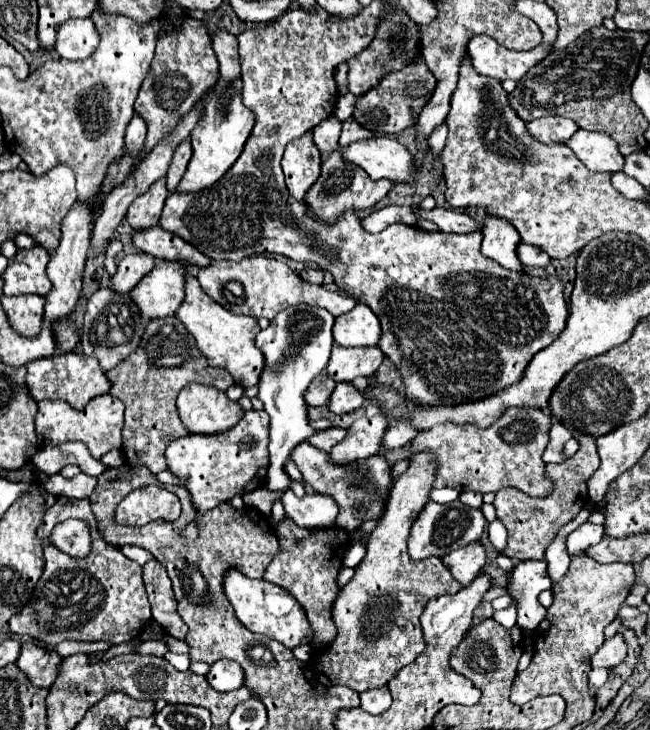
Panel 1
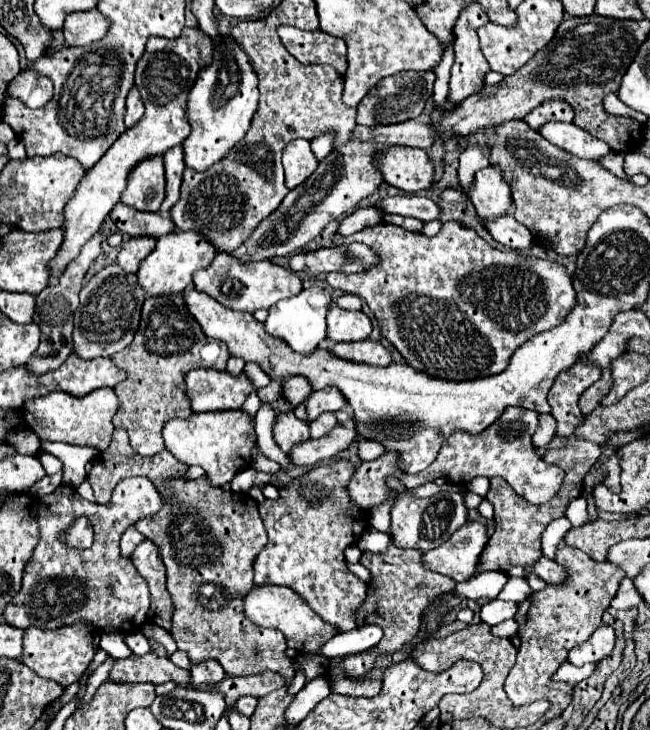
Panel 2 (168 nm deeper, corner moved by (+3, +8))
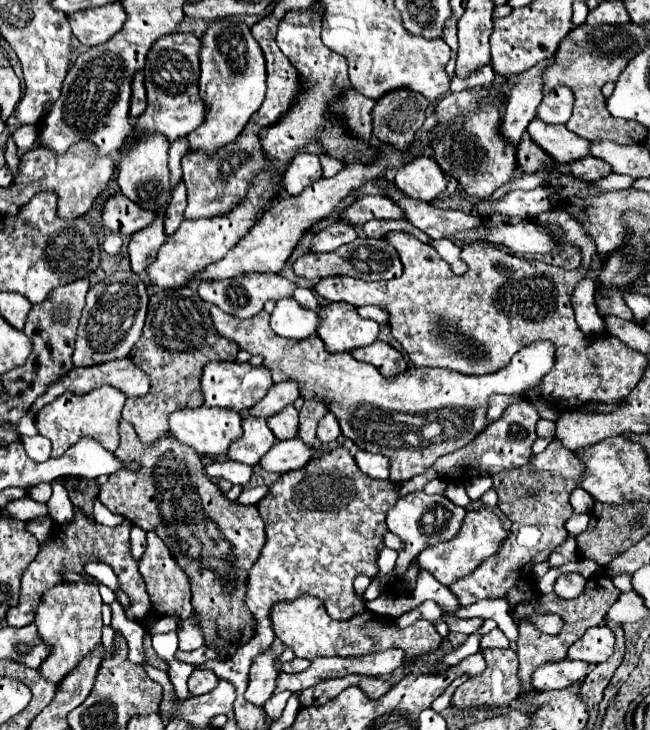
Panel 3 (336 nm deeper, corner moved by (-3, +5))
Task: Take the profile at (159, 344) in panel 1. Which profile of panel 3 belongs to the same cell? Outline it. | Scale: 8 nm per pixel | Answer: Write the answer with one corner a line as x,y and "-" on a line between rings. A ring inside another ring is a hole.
190,286
178,290
158,290
150,296
148,316
142,338
128,358
150,376
150,392
142,398
128,398
122,418
130,422
142,444
156,444
168,436
168,416
182,408
200,408
200,374
208,362
234,362
238,344
222,338
208,312
208,304
200,300

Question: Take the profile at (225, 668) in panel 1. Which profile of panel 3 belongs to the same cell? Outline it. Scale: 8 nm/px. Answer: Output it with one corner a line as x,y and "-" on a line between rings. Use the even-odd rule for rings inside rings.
194,670
188,678
188,690
192,696
208,694
212,688
216,688
218,682
220,678
212,670

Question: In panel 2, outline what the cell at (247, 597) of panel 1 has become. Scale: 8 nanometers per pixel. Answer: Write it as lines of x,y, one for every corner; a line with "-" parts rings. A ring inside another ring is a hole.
276,585
254,587
244,597
244,613
252,623
256,623
260,627
272,627
272,629
282,631
286,637
286,645
296,651
304,651
304,653
320,651
320,647
328,639
332,639
336,633
340,633
334,625
326,623
320,615
316,615
310,609
310,605
302,597
298,597
298,593
294,593
292,589
286,589
286,587
276,587

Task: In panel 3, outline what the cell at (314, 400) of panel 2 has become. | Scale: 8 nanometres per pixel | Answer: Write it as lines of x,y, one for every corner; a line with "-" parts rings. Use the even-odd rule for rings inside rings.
306,400
302,410
300,410
300,438
306,444
314,444
316,442
316,426
320,422
320,418
328,414
328,408
324,402
320,400

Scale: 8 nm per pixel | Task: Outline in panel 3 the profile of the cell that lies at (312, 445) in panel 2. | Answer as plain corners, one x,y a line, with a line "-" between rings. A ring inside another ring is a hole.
300,438
276,442
272,450
262,458
260,466
268,472
292,472
304,468
308,462
312,462
318,456
318,448
304,444

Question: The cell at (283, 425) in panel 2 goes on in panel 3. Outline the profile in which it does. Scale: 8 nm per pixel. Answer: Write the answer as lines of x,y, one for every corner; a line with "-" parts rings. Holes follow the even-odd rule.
286,406
282,412
274,414
272,418
268,418
268,426
274,432
274,436
278,440
290,440
298,436
298,428
300,428
300,418
298,418
298,410
294,406

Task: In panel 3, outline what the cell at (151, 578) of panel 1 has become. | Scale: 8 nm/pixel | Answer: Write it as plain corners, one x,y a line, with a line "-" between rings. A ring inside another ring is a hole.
148,532
146,536
148,536
148,546
146,546
146,552
144,552
144,556
140,558
138,564
140,564
140,574
144,576
144,582
146,582
146,590
148,590
150,600
152,600
154,614
158,614
158,616
178,616
180,622
182,622
182,620
190,618
190,614
192,614
188,576
176,566
168,548
164,546
164,542
154,532

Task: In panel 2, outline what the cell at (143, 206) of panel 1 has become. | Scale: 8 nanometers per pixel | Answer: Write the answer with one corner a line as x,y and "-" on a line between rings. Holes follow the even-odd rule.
162,155
140,161
128,177
128,185
122,191
122,203
138,211
158,211
164,201
164,163

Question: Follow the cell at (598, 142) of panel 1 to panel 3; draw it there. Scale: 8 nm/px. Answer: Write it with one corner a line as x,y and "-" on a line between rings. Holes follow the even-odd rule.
532,120
528,134
536,144
540,144
556,162
570,164
574,160
588,156
588,140
576,136
566,126
546,124
542,120

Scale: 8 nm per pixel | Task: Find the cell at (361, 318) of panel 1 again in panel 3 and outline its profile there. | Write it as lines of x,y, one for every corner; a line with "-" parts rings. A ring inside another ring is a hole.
334,302
320,310
320,326
318,336
324,340
328,352
350,352
354,348
362,348
372,344
378,338
378,324
374,320
360,318
356,308
346,302

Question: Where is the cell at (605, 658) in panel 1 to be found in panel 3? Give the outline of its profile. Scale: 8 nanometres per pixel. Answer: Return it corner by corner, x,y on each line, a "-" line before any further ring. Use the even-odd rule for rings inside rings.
608,626
590,628
578,642
568,650
570,660
582,660
588,664
600,664
614,652
614,634

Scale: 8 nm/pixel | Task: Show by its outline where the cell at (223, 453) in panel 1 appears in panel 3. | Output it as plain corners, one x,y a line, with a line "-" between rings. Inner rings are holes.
184,408
176,410
170,416
170,434
180,440
182,444
188,444
198,456
216,456
216,462
224,462
224,452
228,452
228,444
232,440
238,440
242,432
242,418
238,412
228,412
224,408

